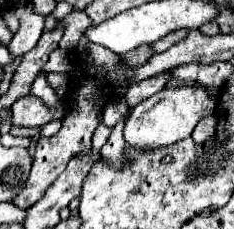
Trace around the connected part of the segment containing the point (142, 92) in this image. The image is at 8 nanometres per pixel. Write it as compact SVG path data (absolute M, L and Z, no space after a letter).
M161 73L161 75L155 75L151 77L149 81L139 81L139 83L133 83L127 93L125 93L125 101L129 107L135 107L139 101L155 95L159 89L165 87L165 83L169 83L169 77L167 73Z

